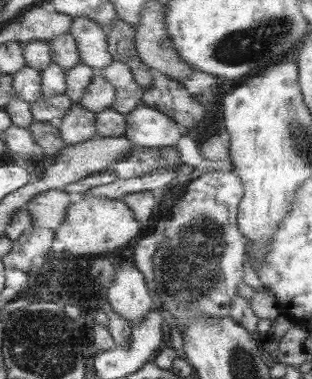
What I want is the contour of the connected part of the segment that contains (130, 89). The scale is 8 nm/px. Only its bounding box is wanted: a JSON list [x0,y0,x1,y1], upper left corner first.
[99,61,146,116]

